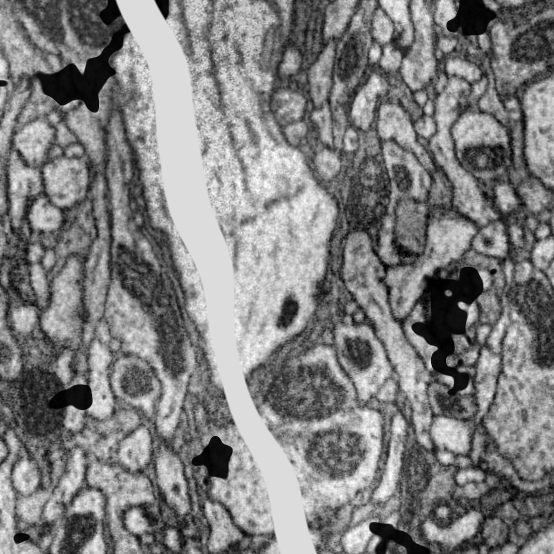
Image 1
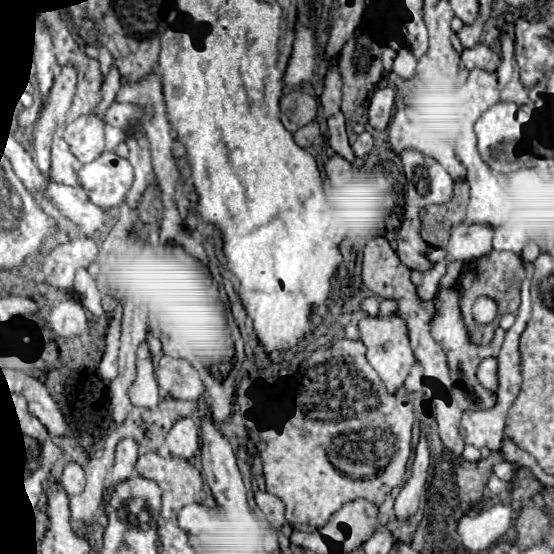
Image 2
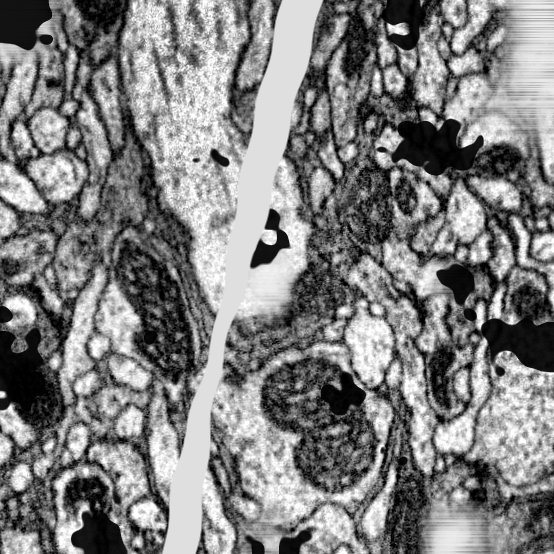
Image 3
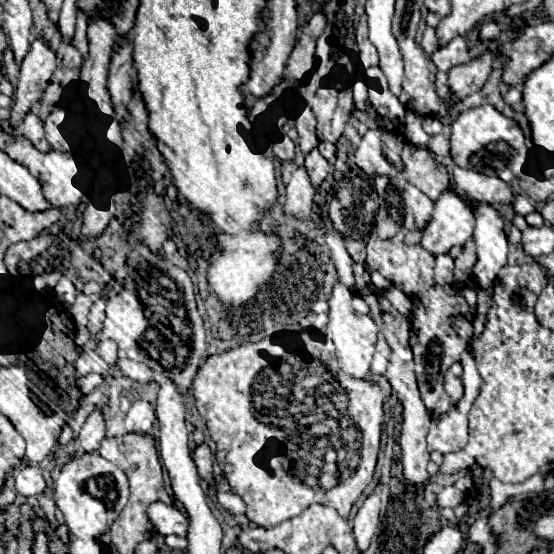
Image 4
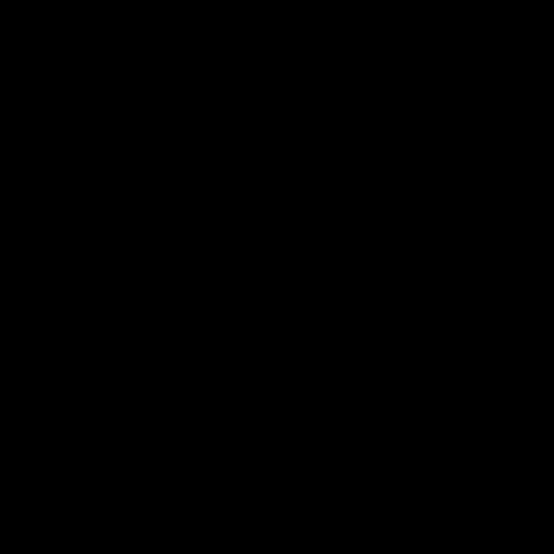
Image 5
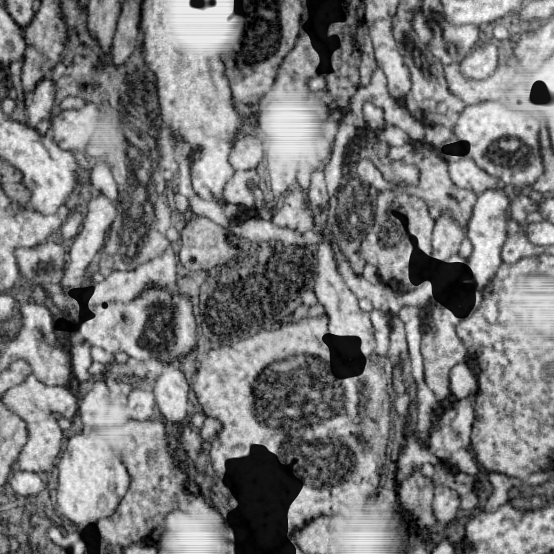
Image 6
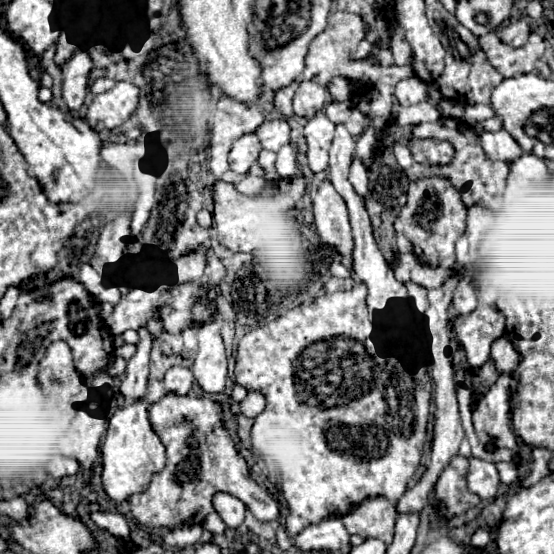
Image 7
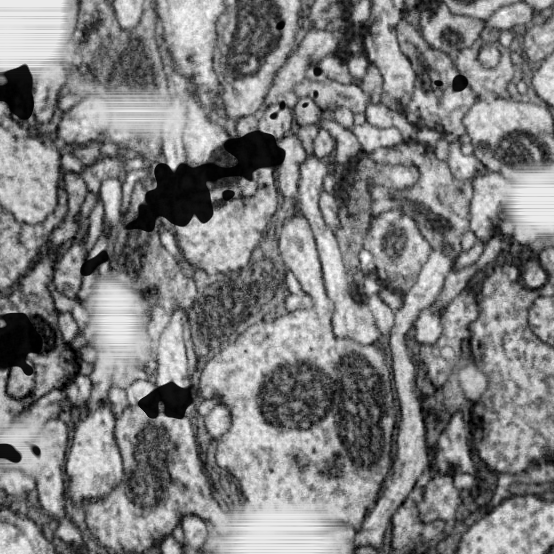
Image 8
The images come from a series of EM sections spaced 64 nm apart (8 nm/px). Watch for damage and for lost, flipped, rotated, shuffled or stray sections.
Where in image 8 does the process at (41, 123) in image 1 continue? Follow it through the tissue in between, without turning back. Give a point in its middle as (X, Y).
(91, 117)

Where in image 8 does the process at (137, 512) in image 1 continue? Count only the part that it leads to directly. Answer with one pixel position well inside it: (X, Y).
(194, 527)

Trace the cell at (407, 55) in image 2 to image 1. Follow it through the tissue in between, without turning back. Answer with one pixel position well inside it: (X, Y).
(391, 61)

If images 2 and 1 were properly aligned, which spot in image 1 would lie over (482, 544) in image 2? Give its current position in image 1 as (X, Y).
(451, 548)

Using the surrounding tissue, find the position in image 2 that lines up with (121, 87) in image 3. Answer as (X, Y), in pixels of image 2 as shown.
(163, 90)

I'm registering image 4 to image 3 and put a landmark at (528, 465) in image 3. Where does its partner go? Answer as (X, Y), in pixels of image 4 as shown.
(521, 464)

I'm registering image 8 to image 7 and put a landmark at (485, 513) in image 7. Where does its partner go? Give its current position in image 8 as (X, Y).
(444, 538)

